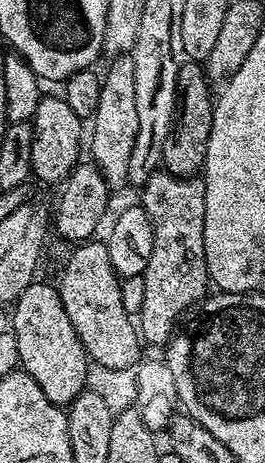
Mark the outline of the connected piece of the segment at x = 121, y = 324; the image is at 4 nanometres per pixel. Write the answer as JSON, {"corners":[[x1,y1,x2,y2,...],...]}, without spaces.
{"corners":[[101,239,79,243,62,268,62,281,56,287,64,302,64,314,80,338,93,363,112,368,133,368,139,363,140,332,121,301,120,278,108,262,108,250]]}

